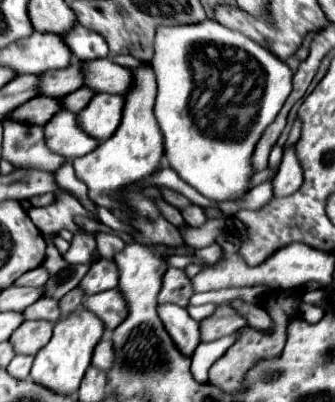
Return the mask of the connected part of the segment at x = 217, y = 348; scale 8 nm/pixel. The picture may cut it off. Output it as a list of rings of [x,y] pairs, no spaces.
[[[236,334],[234,336],[224,336],[220,340],[214,340],[214,342],[204,342],[198,346],[198,350],[194,352],[192,356],[192,376],[196,382],[202,382],[206,384],[208,382],[208,368],[236,342]]]

